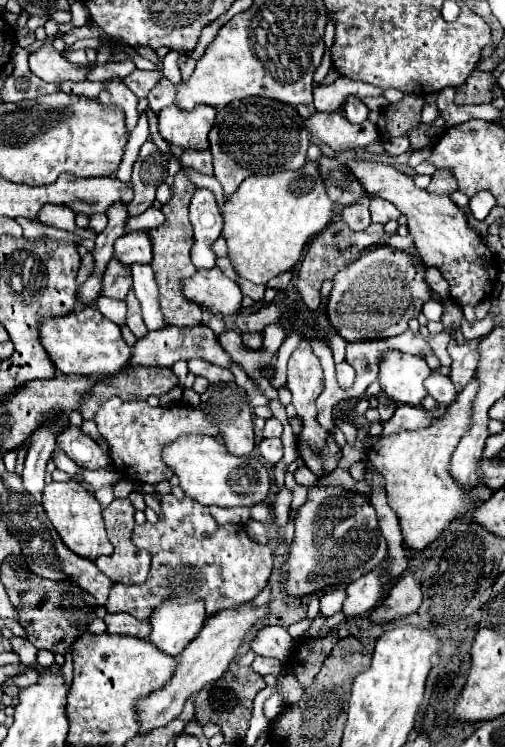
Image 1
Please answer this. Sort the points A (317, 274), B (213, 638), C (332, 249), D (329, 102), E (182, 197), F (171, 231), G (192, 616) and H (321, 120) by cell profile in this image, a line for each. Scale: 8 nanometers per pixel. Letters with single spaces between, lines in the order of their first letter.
A C
B
D
E F
G
H

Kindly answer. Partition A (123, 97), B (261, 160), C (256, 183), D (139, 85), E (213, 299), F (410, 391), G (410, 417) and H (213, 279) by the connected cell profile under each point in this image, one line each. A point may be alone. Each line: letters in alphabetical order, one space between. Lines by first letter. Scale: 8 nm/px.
A
B
C
D
E H
F
G

